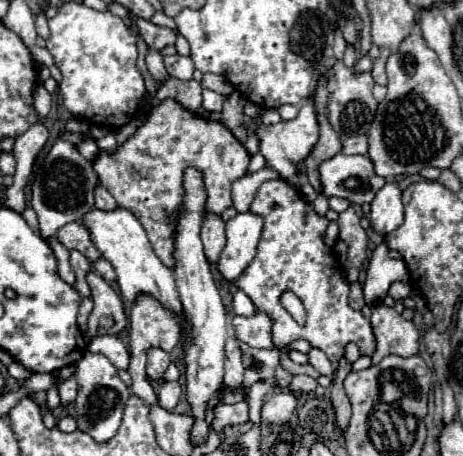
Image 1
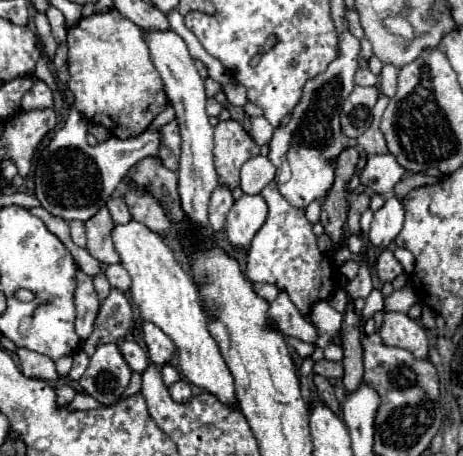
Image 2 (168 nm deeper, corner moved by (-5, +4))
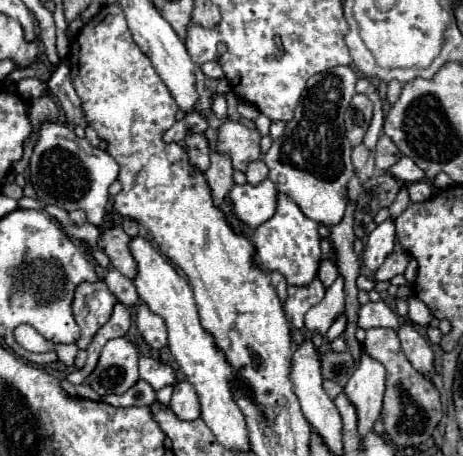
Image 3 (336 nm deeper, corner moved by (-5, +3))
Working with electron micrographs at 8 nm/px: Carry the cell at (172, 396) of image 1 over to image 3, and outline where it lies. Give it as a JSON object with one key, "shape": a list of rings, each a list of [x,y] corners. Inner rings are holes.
{"shape":[[[181,380],[181,382],[175,384],[169,408],[175,412],[175,416],[179,420],[195,420],[195,418],[199,418],[199,414],[201,414],[199,396],[195,394],[193,386],[187,380]]]}

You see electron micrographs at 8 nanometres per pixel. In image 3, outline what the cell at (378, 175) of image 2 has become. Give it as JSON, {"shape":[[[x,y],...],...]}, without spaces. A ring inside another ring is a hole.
{"shape":[[[403,156],[399,162],[395,162],[395,166],[391,166],[391,170],[387,170],[387,174],[391,174],[395,180],[403,182],[403,184],[413,184],[425,178],[425,172],[415,166],[415,162],[407,156]]]}

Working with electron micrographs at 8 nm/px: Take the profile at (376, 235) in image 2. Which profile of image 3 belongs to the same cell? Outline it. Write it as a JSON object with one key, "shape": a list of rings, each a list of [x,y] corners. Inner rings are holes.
{"shape":[[[393,218],[381,222],[369,236],[365,242],[365,250],[363,250],[363,264],[369,270],[377,270],[383,260],[393,252],[395,246],[395,222]]]}

